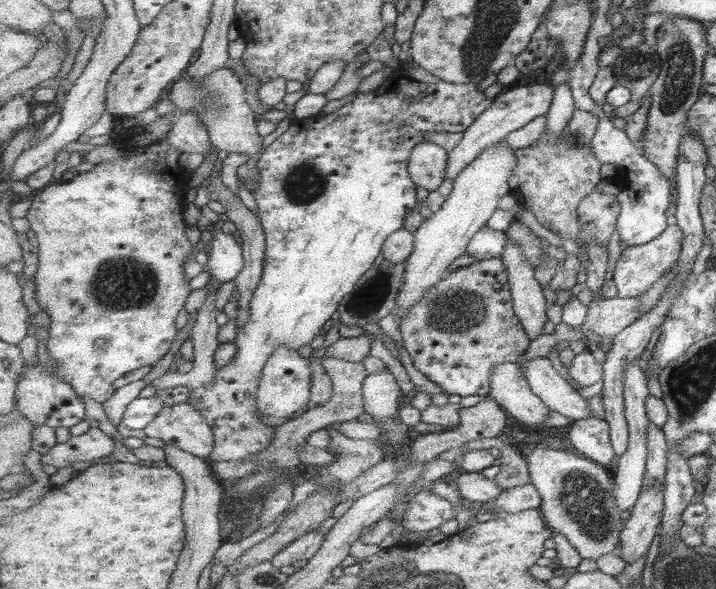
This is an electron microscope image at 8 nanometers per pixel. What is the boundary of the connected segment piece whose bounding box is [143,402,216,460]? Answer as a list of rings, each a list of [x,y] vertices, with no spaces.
[[[189,402],[163,407],[159,417],[143,428],[146,437],[181,448],[194,456],[209,460],[216,437],[205,415]]]

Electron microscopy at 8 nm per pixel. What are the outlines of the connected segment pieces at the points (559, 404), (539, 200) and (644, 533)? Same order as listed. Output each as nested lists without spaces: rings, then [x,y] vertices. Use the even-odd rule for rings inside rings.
[[[524,352],[519,361],[525,361],[522,372],[527,378],[534,393],[550,406],[550,409],[575,421],[583,418],[595,418],[589,402],[559,372],[553,368],[545,356],[537,356],[533,360],[524,360]]]
[[[578,109],[559,138],[555,138],[547,126],[537,144],[515,150],[519,164],[515,166],[512,178],[509,178],[510,192],[515,193],[519,202],[535,214],[541,226],[572,240],[579,239],[583,233],[579,205],[596,191],[601,180],[605,180],[601,176],[602,162],[595,158],[593,146],[599,123],[600,117]]]
[[[665,480],[644,488],[634,508],[630,510],[630,518],[625,522],[620,540],[620,556],[627,564],[647,555],[655,534],[661,529],[665,488]]]

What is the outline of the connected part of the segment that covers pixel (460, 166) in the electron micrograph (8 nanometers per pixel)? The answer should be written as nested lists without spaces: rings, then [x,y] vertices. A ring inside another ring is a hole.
[[[532,82],[503,89],[495,98],[493,105],[475,119],[474,124],[462,134],[460,143],[449,152],[446,179],[456,179],[457,175],[475,161],[483,151],[503,141],[512,132],[525,128],[529,122],[546,117],[551,109],[555,92],[550,82],[546,84]]]

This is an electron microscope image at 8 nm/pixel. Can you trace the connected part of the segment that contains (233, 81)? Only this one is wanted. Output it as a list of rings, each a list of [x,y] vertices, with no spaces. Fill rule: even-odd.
[[[225,66],[201,82],[193,82],[189,76],[184,76],[179,82],[175,82],[169,89],[171,102],[182,113],[192,112],[201,115],[201,120],[211,133],[211,143],[217,150],[225,150],[229,154],[245,154],[247,158],[259,156],[263,148],[263,136],[257,132],[257,119],[254,111],[247,101],[245,84],[241,78],[233,72],[233,68]]]

